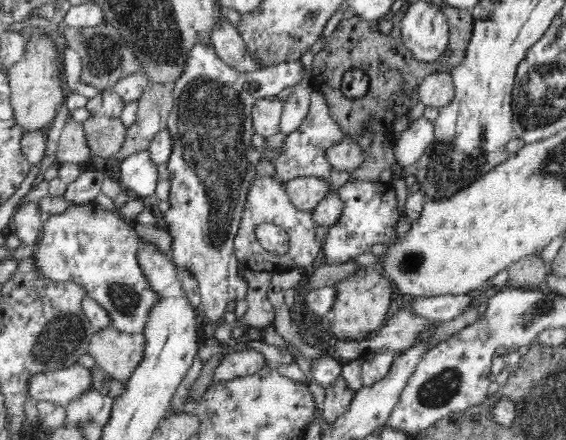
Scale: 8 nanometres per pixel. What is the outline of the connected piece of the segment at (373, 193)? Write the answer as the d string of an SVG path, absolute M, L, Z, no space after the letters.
M349 179L338 189L339 196L345 200L345 211L333 227L327 229L327 240L320 250L323 253L325 265L339 265L355 260L359 255L372 253L371 248L395 237L394 229L397 223L396 193L392 183L365 182Z

